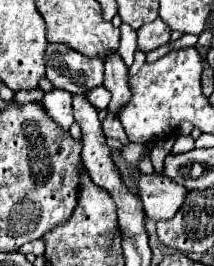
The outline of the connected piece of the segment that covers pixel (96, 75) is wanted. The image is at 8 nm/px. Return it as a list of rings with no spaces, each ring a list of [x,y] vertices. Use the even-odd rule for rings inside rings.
[[[48,43],[46,77],[56,89],[70,93],[86,93],[102,85],[104,63],[100,57],[86,57],[66,43]]]

